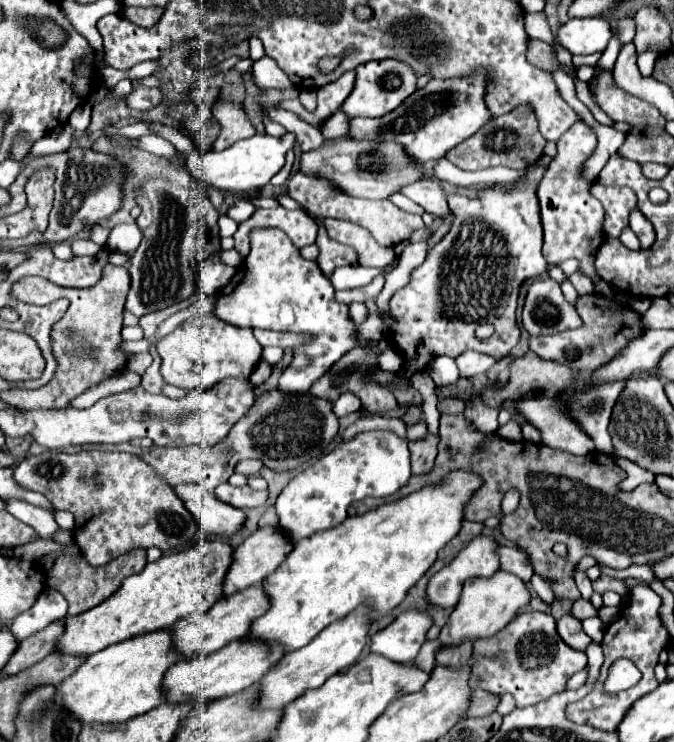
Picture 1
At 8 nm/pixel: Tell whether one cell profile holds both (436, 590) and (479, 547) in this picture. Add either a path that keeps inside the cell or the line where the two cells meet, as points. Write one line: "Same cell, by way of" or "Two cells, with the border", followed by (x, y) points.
Same cell, by way of (435, 587), (464, 560)

